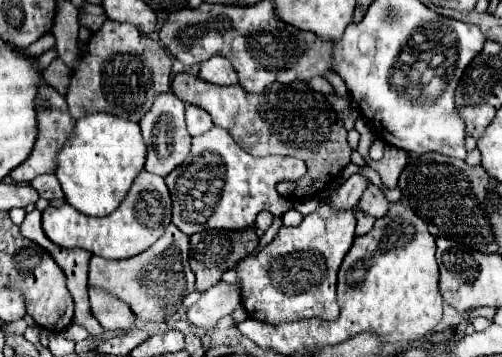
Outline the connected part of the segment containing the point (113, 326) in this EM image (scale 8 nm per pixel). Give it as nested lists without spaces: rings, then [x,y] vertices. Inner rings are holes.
[[[88,290],[90,308],[94,318],[102,324],[104,330],[128,330],[132,328],[132,312],[126,302],[114,298],[106,290]]]

